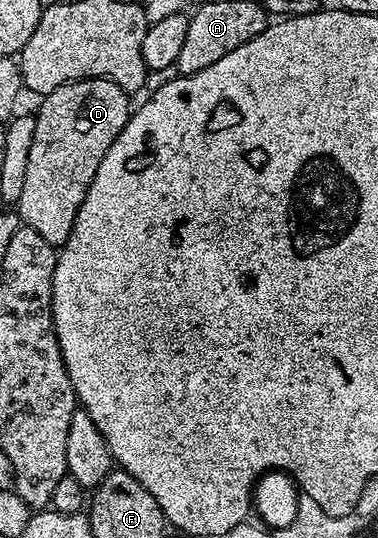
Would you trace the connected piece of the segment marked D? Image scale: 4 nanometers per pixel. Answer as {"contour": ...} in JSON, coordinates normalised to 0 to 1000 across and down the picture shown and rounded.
{"contour":[[[217,145],[209,152],[183,152],[148,164],[108,184],[111,199],[95,204],[95,253],[85,253],[85,283],[74,283],[74,322],[63,327],[63,351],[53,355],[53,372],[42,388],[58,405],[58,416],[85,424],[103,439],[116,439],[127,454],[159,461],[201,416],[201,394],[233,364],[243,327],[275,297],[275,283],[296,275],[296,260],[317,253],[328,230],[339,230],[349,210],[347,177],[283,145]]]}

